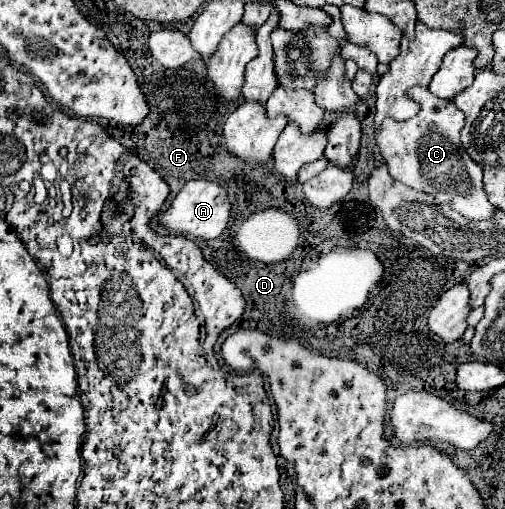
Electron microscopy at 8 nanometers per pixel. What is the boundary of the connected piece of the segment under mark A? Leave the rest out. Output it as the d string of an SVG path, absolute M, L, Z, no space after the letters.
M191 180L177 194L171 208L161 214L161 224L173 230L175 234L187 234L191 238L211 240L225 230L229 214L231 214L231 204L227 198L227 190L223 186L209 180Z

